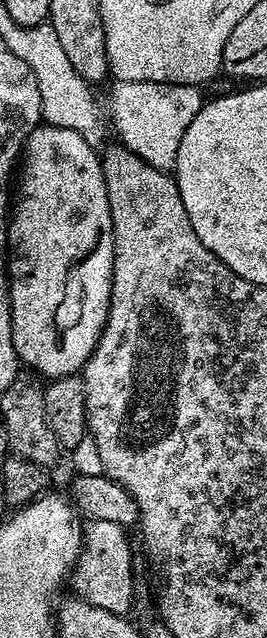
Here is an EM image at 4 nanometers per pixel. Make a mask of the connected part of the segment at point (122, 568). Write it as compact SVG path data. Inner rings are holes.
M91 519L83 529L80 558L73 566L70 575L70 586L72 582L75 589L73 591L84 601L94 604L95 607L105 608L107 611L122 615L129 613L128 610L132 604L134 594L132 548L126 534L128 534L127 529L118 523Z

